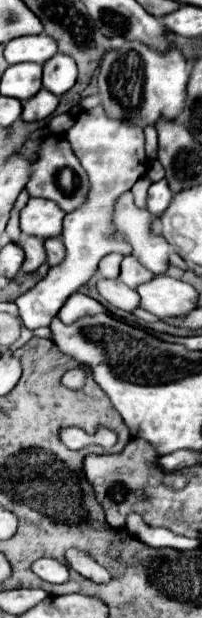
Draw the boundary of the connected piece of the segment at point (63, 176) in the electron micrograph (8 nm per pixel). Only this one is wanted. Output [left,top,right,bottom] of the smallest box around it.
[27,134,89,212]

